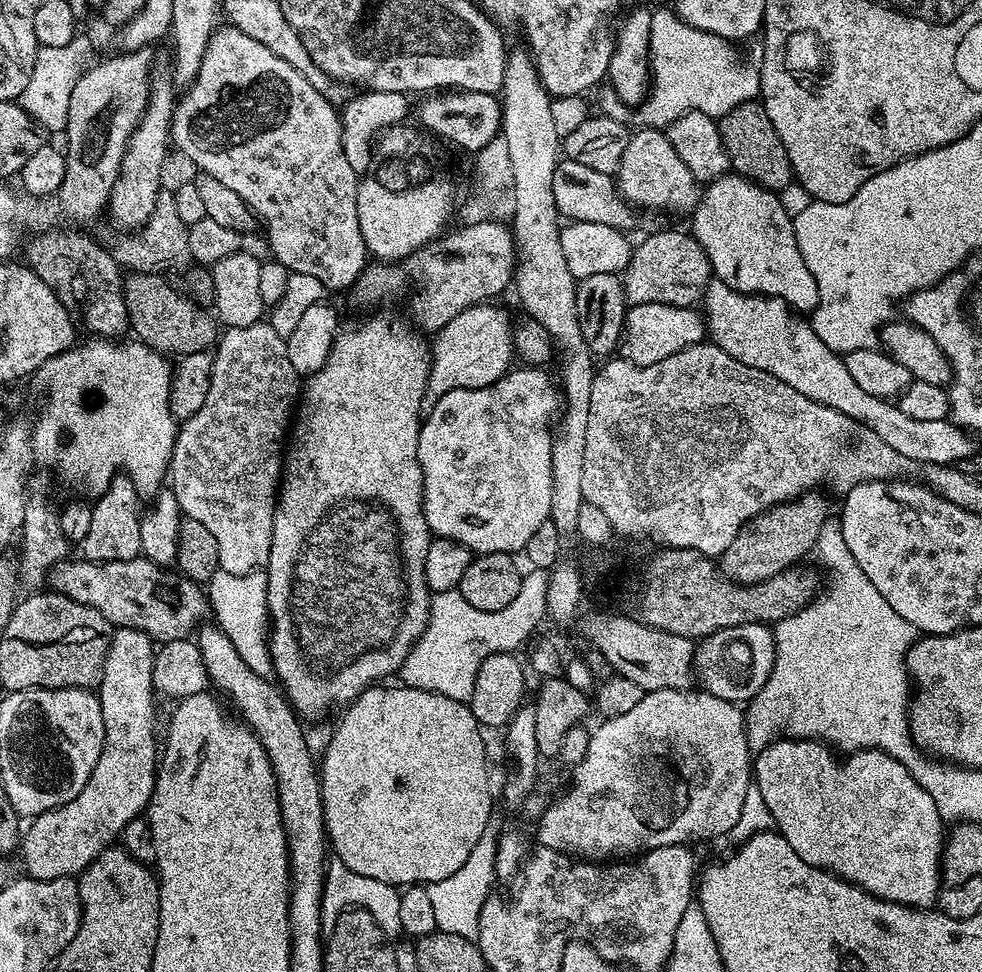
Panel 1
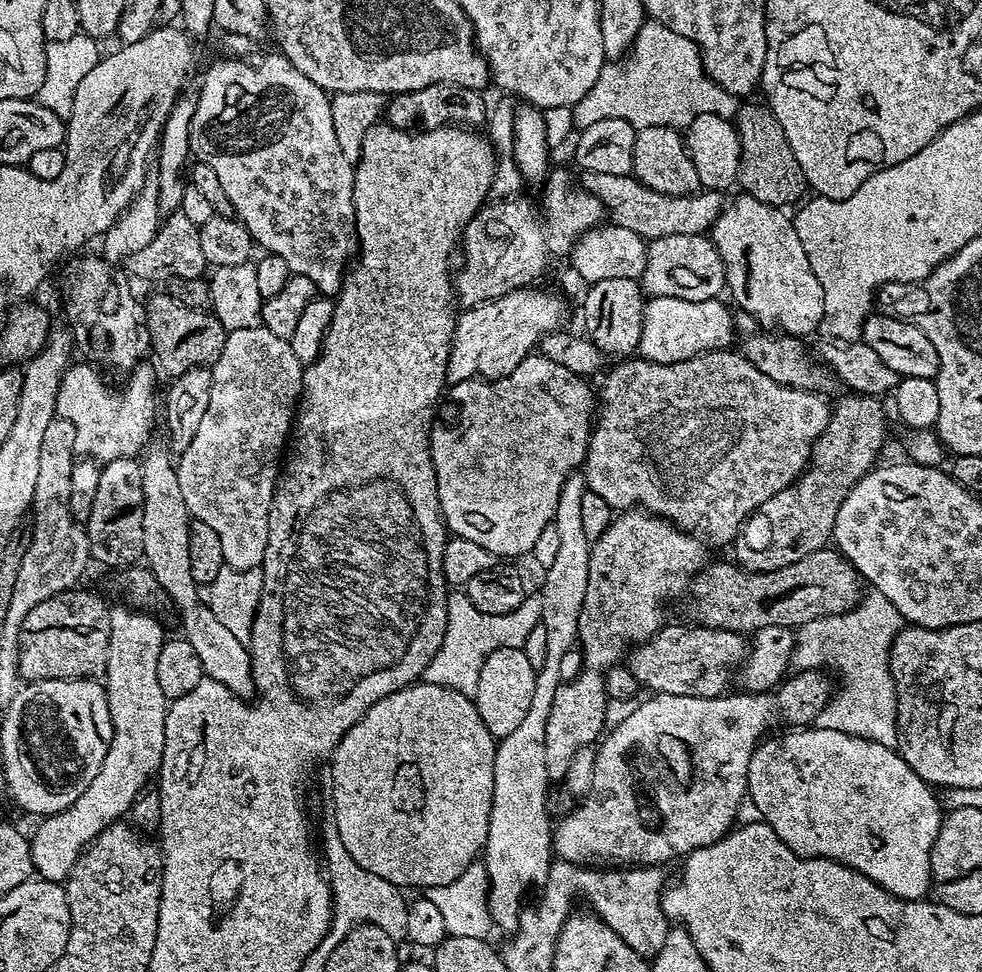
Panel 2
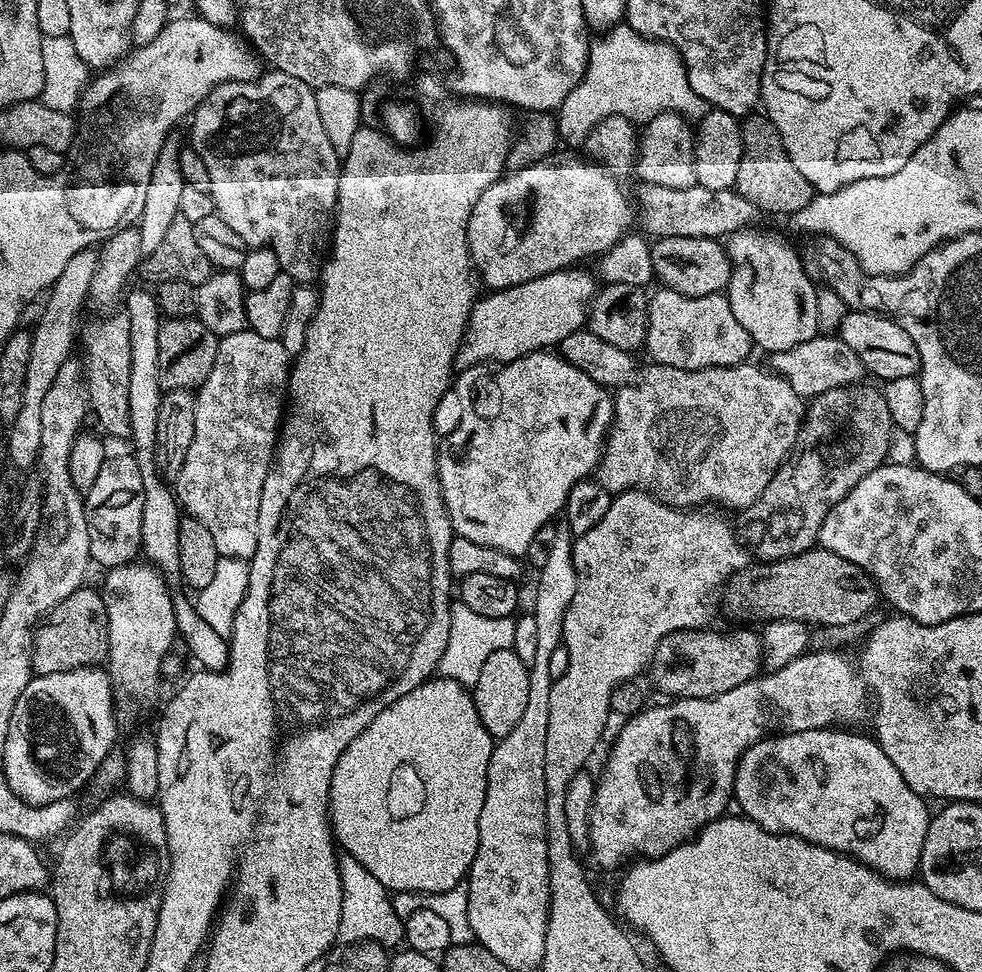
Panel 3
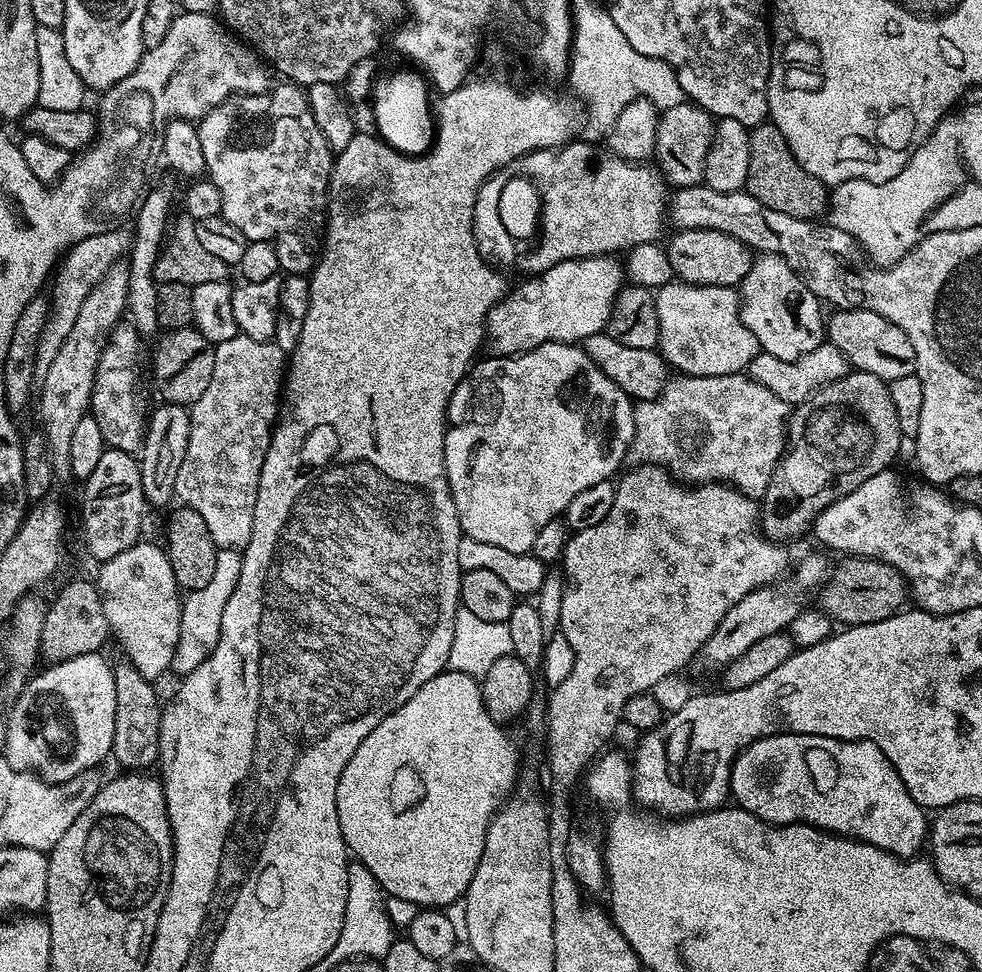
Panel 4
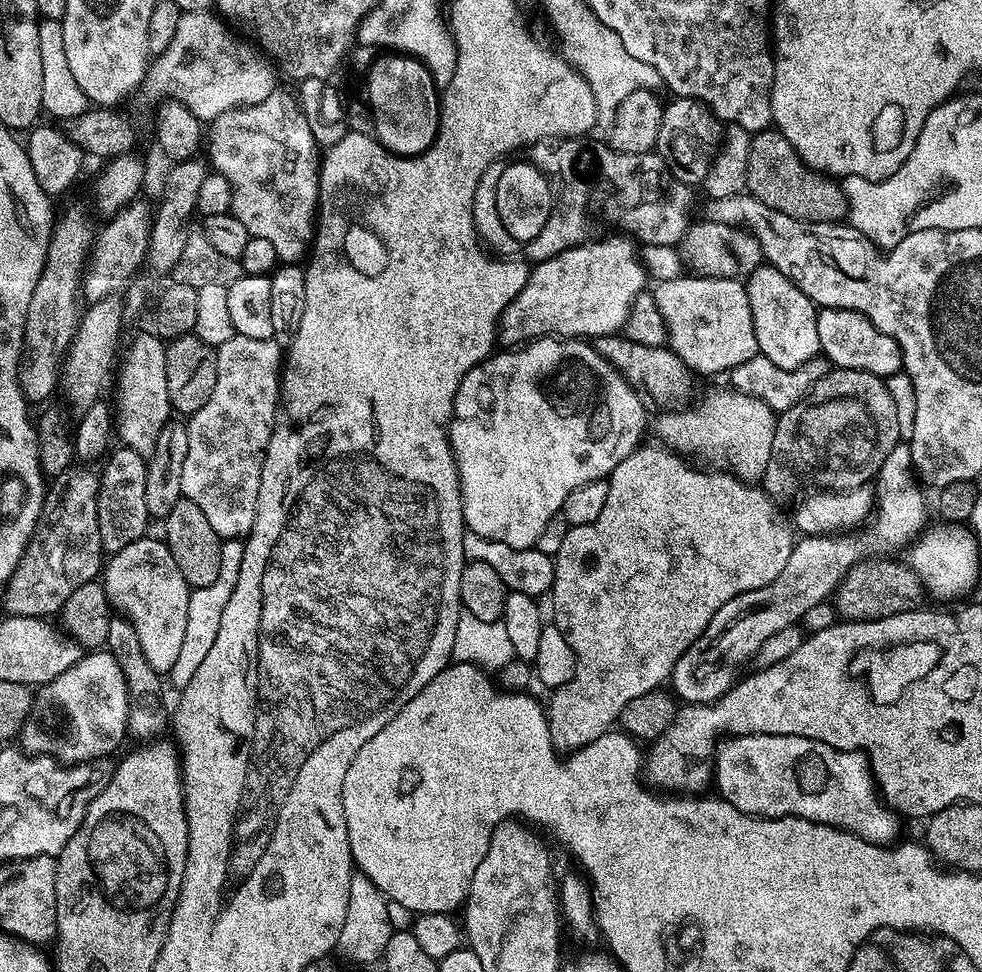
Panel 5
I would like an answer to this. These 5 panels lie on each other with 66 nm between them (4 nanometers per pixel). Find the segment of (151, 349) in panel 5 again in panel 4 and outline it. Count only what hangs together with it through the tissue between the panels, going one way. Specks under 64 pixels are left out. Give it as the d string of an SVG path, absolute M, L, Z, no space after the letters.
M121 322L113 328L108 336L108 345L102 350L102 358L98 362L90 409L90 414L102 429L105 445L133 454L141 451L146 427L146 410L144 412L144 404L140 401L140 343L142 337L131 322Z

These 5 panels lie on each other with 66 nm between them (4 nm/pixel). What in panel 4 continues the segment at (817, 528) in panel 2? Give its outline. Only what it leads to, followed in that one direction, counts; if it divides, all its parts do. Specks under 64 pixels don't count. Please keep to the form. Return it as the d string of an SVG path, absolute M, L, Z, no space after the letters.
M849 370L842 378L817 388L807 400L791 409L786 425L784 454L765 490L758 508L758 527L769 540L789 542L811 529L812 521L826 506L858 490L866 478L891 469L892 459L900 452L900 427L888 384L874 374Z

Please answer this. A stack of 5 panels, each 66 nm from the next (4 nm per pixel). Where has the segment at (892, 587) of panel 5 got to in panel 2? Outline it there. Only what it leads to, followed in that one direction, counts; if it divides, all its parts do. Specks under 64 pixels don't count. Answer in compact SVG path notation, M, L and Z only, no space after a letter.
M832 546L814 550L814 554L806 554L799 562L769 572L748 572L739 564L724 560L711 564L712 561L693 575L686 589L692 599L688 604L691 619L701 628L741 634L753 634L768 626L795 630L823 616L850 611L862 595L860 573Z

